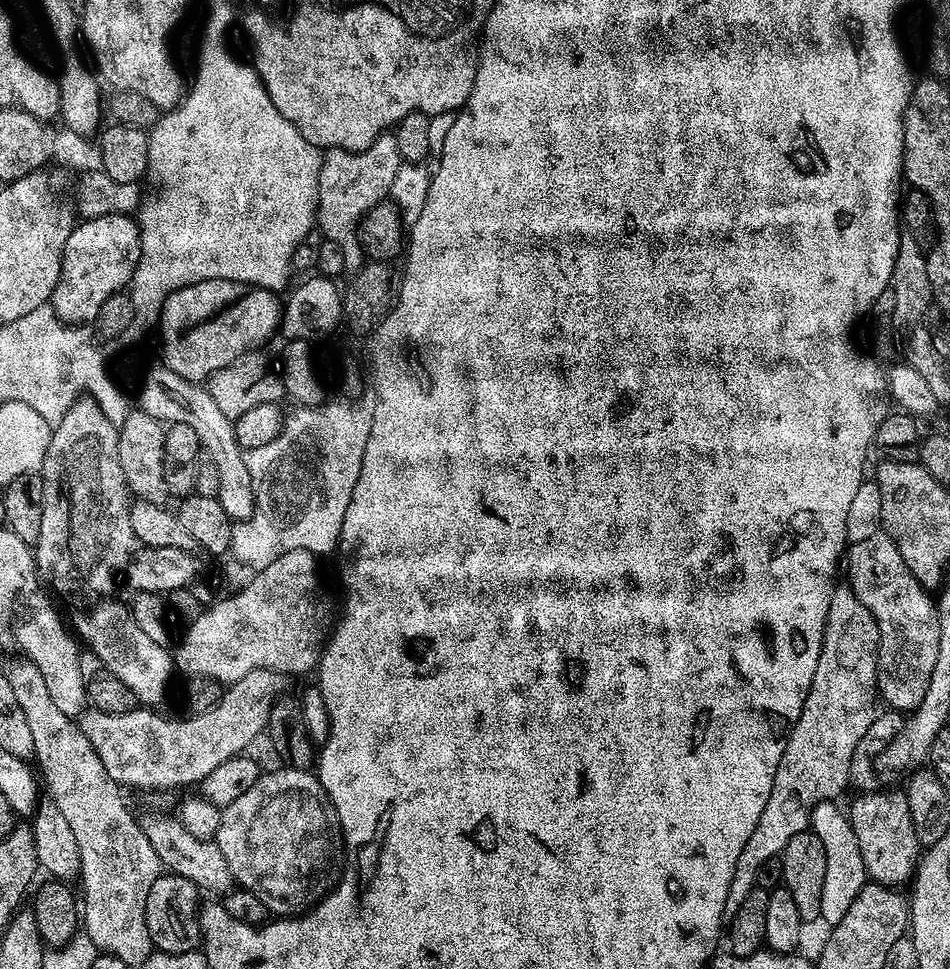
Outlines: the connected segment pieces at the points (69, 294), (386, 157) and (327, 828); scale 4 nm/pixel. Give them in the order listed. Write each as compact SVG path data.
M106 214L89 220L81 219L70 238L66 238L60 281L54 286L50 301L53 311L68 324L95 321L106 298L131 285L139 260L140 226L131 215Z
M381 134L369 148L363 148L361 152L351 152L346 148L333 148L323 153L318 174L318 190L316 191L316 223L319 231L324 231L323 235L327 239L338 242L338 246L342 250L345 269L349 273L356 272L366 260L358 235L360 221L375 204L381 203L389 195L401 163L396 138L392 134Z
M280 766L277 772L260 774L244 794L222 808L214 841L226 858L233 881L255 894L269 913L283 918L303 913L317 903L316 891L332 860L332 832L334 836L334 813L319 779L303 768Z

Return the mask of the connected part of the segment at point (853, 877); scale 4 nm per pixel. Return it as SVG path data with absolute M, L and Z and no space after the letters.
M822 800L812 808L809 816L811 831L818 834L818 838L825 847L826 867L825 881L822 882L820 920L831 926L846 914L850 908L850 902L864 888L868 882L868 875L865 870L865 863L858 847L857 834L854 832L853 824L849 815L840 810L835 801Z

